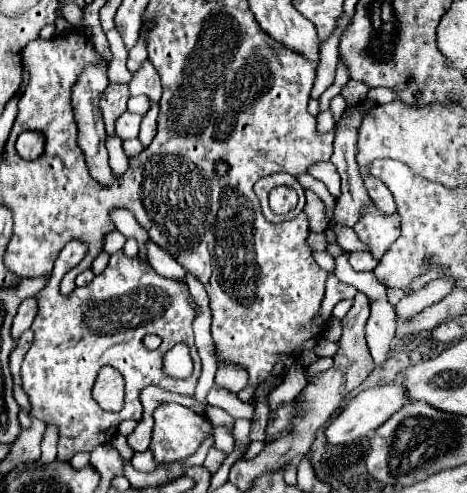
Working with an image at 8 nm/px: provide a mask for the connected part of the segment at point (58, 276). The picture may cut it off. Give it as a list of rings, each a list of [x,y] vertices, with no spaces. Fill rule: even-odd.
[[[70,240],[58,254],[48,284],[36,296],[38,316],[32,324],[36,338],[20,368],[22,390],[30,400],[30,414],[44,424],[58,428],[58,460],[66,462],[78,452],[92,452],[98,444],[110,442],[122,420],[140,420],[142,388],[158,386],[192,396],[200,378],[200,356],[192,334],[194,310],[188,302],[186,288],[180,282],[158,276],[152,266],[138,256],[128,258],[124,252],[118,252],[110,256],[106,270],[94,276],[90,284],[62,296],[62,276],[84,258],[86,250],[88,246],[82,240]],[[146,334],[158,334],[164,342],[164,350],[148,350],[142,344]],[[178,342],[184,342],[190,348],[194,362],[188,380],[176,380],[162,372],[164,354]],[[106,364],[114,366],[124,376],[124,408],[116,414],[102,410],[92,398],[98,370]]]

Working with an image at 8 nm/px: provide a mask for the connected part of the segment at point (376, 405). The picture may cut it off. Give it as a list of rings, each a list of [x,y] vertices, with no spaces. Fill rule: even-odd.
[[[386,384],[386,386],[374,386],[368,388],[360,394],[356,394],[346,408],[340,410],[340,414],[326,426],[326,444],[330,446],[340,446],[340,444],[352,444],[358,442],[360,438],[368,436],[368,432],[378,426],[382,426],[390,414],[394,414],[398,408],[402,408],[402,404],[406,404],[406,396],[402,396],[402,384]]]

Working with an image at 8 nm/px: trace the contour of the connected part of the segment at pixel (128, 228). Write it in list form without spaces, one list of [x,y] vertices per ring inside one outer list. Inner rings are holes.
[[[124,210],[124,212],[120,212],[120,214],[114,212],[114,222],[118,222],[116,228],[118,228],[122,234],[126,234],[126,238],[136,238],[138,248],[140,248],[140,256],[142,256],[144,260],[148,260],[146,244],[148,244],[150,238],[148,238],[148,232],[136,222],[136,218],[134,218],[128,210]],[[118,218],[120,218],[120,220],[118,220]]]

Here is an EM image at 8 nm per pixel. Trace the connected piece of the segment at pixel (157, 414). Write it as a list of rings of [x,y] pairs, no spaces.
[[[174,402],[160,404],[154,410],[154,432],[152,432],[152,444],[150,444],[156,464],[166,460],[184,460],[192,456],[210,430],[212,430],[212,424],[208,422],[206,416],[196,416],[192,410]]]

